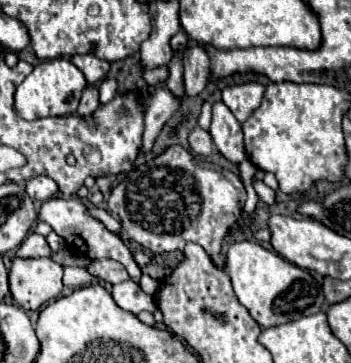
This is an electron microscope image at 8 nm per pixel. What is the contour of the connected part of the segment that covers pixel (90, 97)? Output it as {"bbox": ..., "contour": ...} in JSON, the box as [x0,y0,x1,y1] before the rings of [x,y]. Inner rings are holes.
{"bbox":[78,86,98,116],"contour":[[[86,86],[80,98],[80,106],[78,106],[78,114],[80,116],[88,116],[98,108],[98,88],[96,86]]]}

